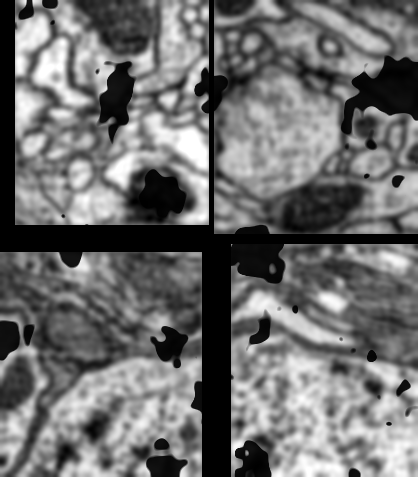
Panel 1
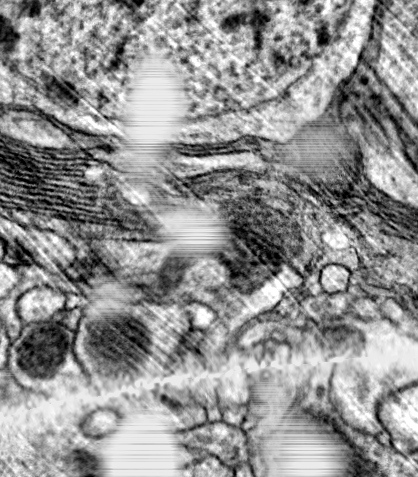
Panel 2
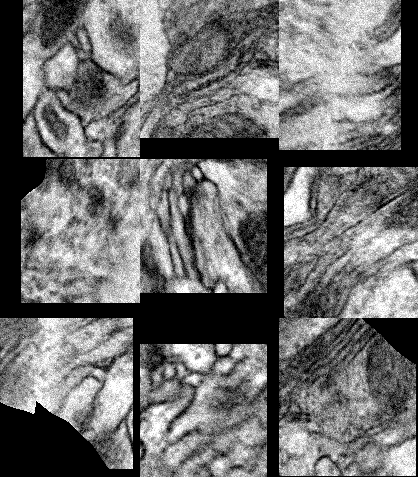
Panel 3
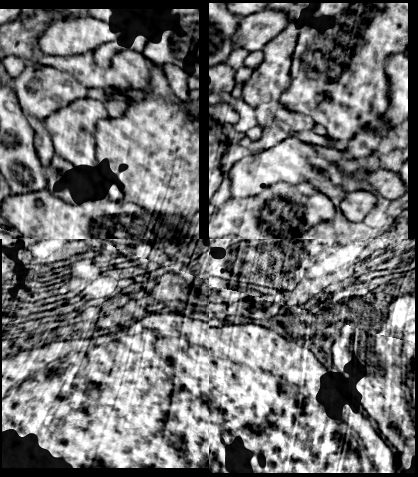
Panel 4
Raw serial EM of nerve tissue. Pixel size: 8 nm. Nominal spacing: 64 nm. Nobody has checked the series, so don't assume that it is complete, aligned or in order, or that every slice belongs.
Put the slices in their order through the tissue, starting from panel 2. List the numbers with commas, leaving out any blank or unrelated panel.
2, 3, 1, 4

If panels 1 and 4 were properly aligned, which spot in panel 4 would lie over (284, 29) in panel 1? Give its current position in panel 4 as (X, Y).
(142, 65)

